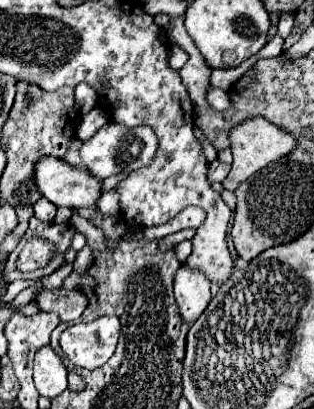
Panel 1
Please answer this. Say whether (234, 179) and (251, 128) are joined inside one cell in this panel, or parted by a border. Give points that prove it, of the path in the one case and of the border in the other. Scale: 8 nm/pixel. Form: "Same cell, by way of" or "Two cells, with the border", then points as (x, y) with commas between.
Same cell, by way of (236, 177)

